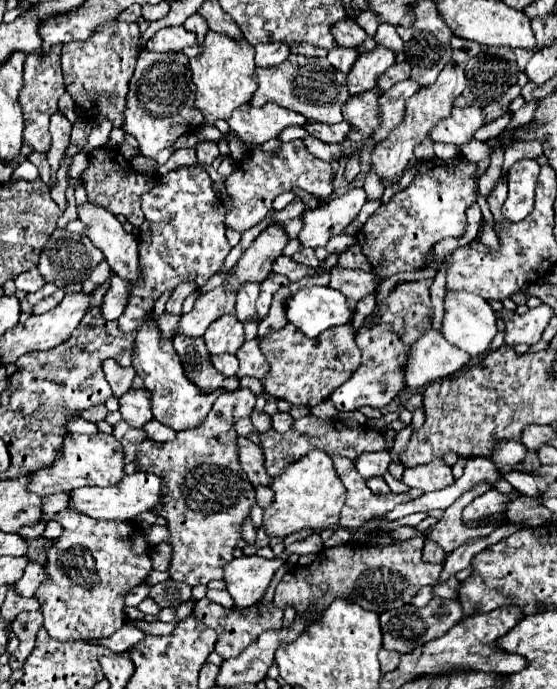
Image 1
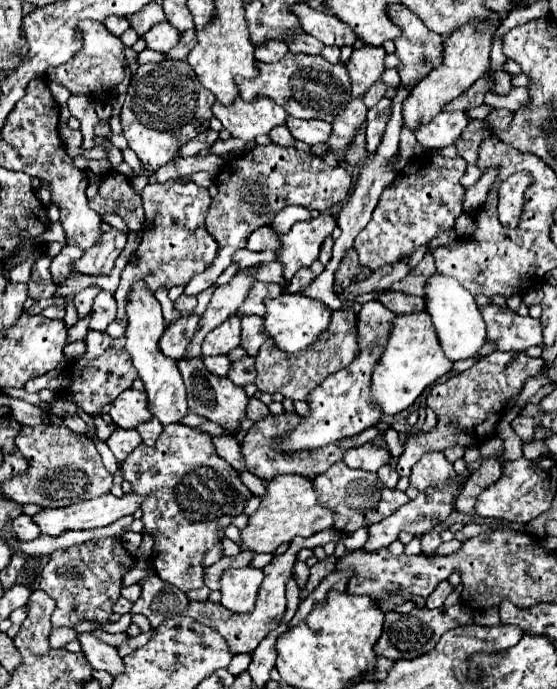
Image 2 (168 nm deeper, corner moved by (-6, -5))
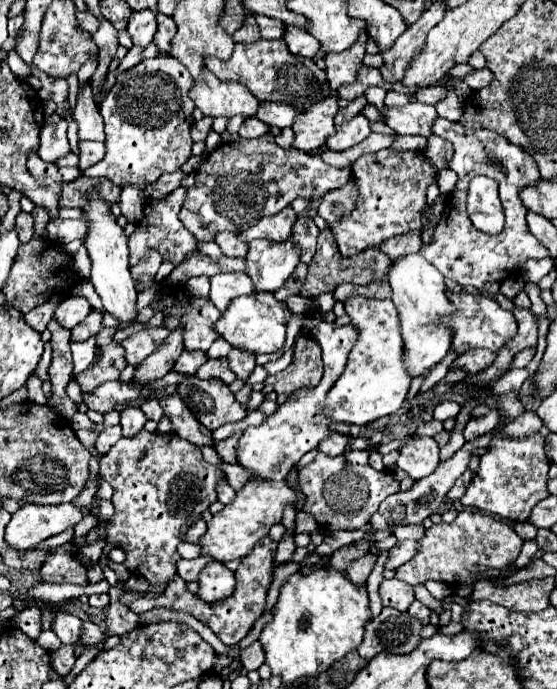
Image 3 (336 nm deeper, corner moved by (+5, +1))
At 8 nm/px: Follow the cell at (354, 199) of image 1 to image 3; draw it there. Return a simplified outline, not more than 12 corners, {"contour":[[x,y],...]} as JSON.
{"contour":[[251,241],[245,273],[255,291],[277,291],[299,257],[291,241]]}

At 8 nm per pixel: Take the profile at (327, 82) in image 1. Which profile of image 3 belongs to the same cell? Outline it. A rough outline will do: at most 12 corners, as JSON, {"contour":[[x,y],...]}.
{"contour":[[259,39],[235,43],[227,61],[205,57],[219,79],[259,101],[299,111],[327,83],[311,59]]}

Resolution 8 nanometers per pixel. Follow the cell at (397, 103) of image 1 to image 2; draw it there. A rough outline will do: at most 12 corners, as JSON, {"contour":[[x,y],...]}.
{"contour":[[382,97],[368,111],[366,149],[380,145],[392,99]]}

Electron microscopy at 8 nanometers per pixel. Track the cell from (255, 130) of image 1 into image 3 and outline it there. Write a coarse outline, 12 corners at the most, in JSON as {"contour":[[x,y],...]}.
{"contour":[[207,67],[189,99],[209,117],[253,117],[259,101],[245,85]]}

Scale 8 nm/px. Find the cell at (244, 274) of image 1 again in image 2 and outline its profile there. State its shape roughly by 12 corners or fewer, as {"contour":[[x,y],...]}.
{"contour":[[254,267],[216,287],[188,355],[198,357],[206,333],[238,315],[256,283]]}

